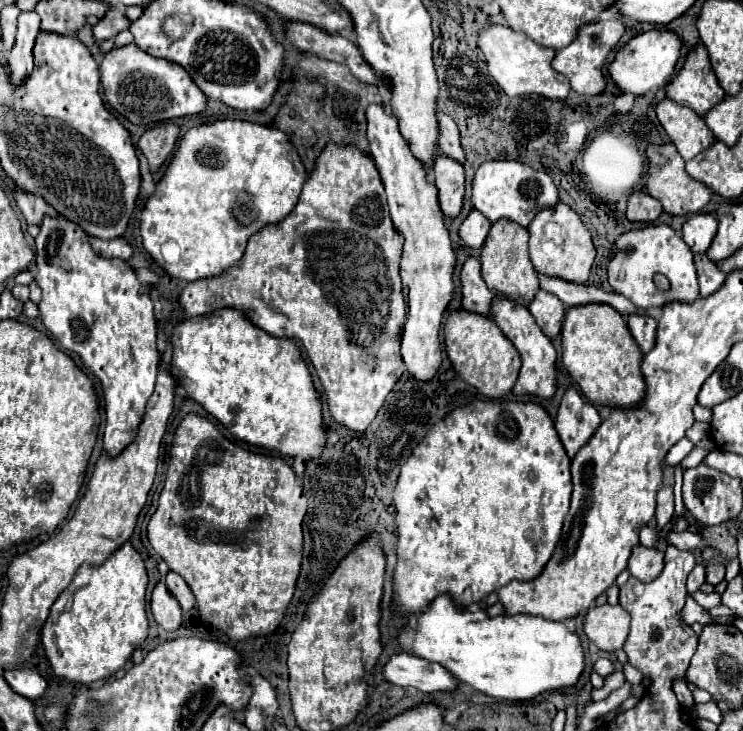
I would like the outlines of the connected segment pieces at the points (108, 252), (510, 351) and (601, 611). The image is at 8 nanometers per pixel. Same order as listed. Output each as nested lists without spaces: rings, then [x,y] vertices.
[[[91,238],[91,246],[99,256],[105,258],[121,258],[121,260],[129,260],[133,254],[133,248],[123,240],[123,238],[115,238],[115,240],[99,240],[99,238]]]
[[[469,310],[451,312],[445,324],[445,348],[457,374],[467,384],[475,386],[483,396],[501,398],[513,390],[519,376],[521,358],[493,320]]]
[[[619,604],[617,606],[595,606],[587,610],[583,630],[587,638],[605,652],[621,650],[629,634],[631,616]]]

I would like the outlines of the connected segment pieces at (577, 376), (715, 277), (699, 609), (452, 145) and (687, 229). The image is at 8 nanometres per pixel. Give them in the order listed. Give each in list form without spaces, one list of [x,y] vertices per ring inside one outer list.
[[[605,304],[567,308],[561,344],[565,368],[591,402],[611,408],[633,408],[643,402],[647,390],[641,374],[643,352],[633,340],[627,322],[619,312],[605,308]]]
[[[695,256],[695,268],[697,268],[697,280],[699,280],[699,296],[711,296],[721,288],[725,282],[725,274],[717,268],[715,262],[711,262],[707,256]]]
[[[687,600],[681,618],[683,618],[683,622],[689,624],[689,626],[693,626],[695,622],[699,622],[699,624],[703,624],[703,626],[709,624],[709,622],[713,622],[713,616],[711,616],[703,606],[699,606],[695,600]]]
[[[439,114],[439,124],[441,124],[441,136],[439,136],[439,148],[441,148],[441,152],[445,156],[453,158],[455,162],[463,164],[465,162],[465,154],[463,154],[461,144],[459,144],[457,124],[447,114]]]
[[[695,214],[683,224],[683,240],[693,254],[705,254],[717,234],[717,220],[713,214]]]

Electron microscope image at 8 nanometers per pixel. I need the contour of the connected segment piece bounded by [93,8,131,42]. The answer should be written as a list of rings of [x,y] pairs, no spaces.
[[[111,8],[105,18],[101,18],[95,26],[93,26],[93,34],[95,38],[101,42],[101,40],[107,40],[107,38],[115,38],[119,32],[127,30],[131,26],[131,22],[127,20],[127,16],[123,14],[123,10],[119,8]]]

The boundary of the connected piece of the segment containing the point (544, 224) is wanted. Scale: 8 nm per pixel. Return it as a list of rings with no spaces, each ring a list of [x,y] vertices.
[[[559,202],[553,208],[541,210],[533,218],[533,224],[529,224],[529,234],[529,258],[535,272],[575,284],[587,282],[595,260],[595,246],[591,242],[591,232],[567,204]]]

